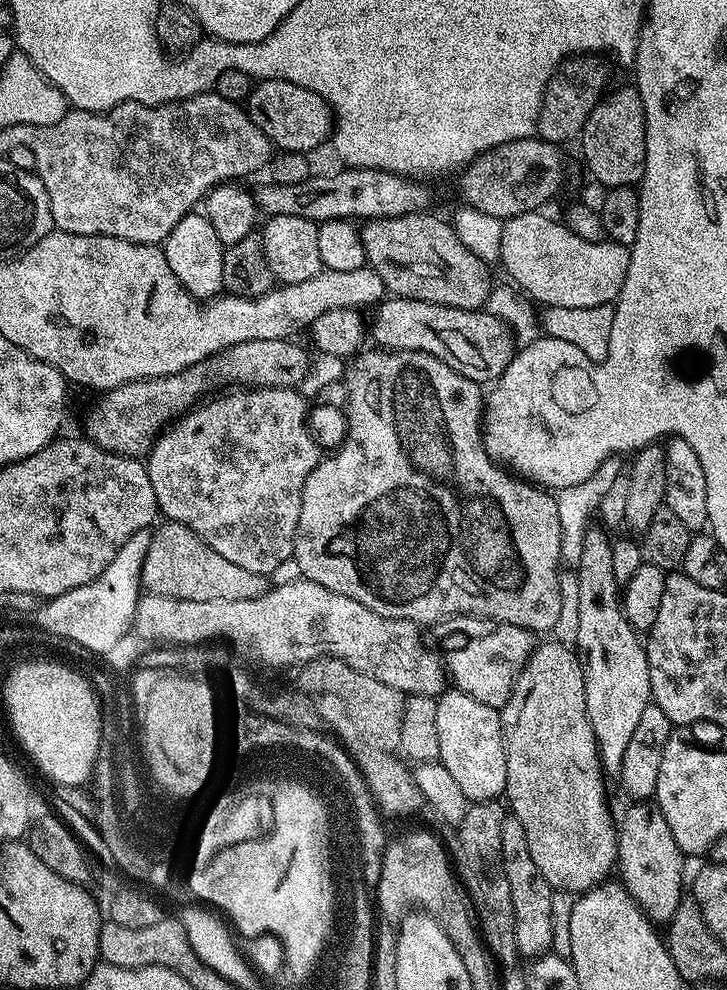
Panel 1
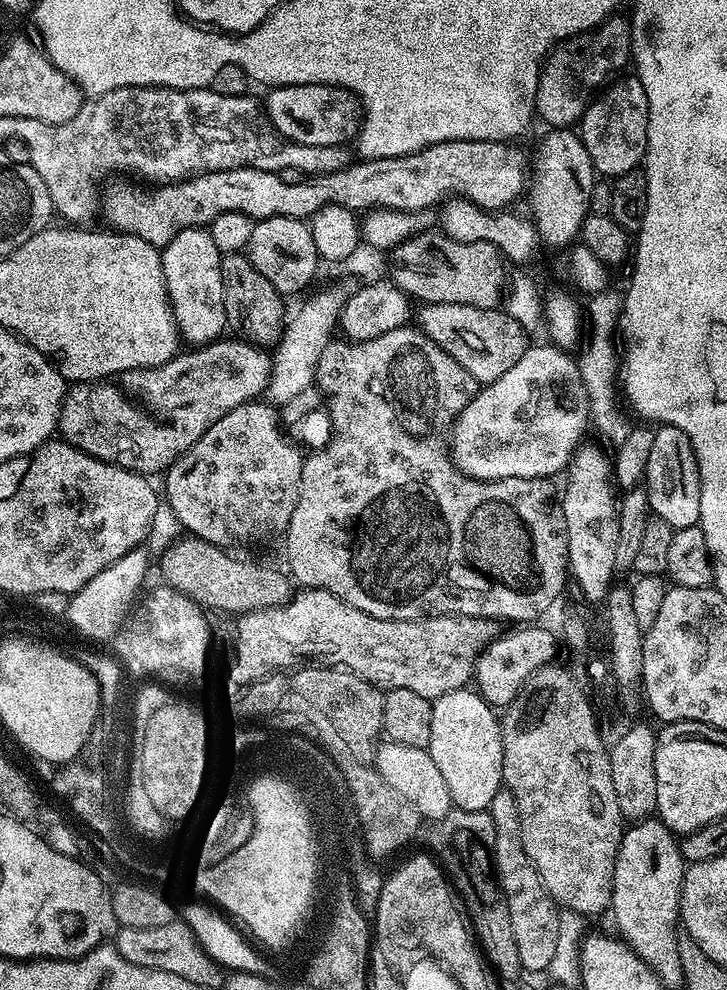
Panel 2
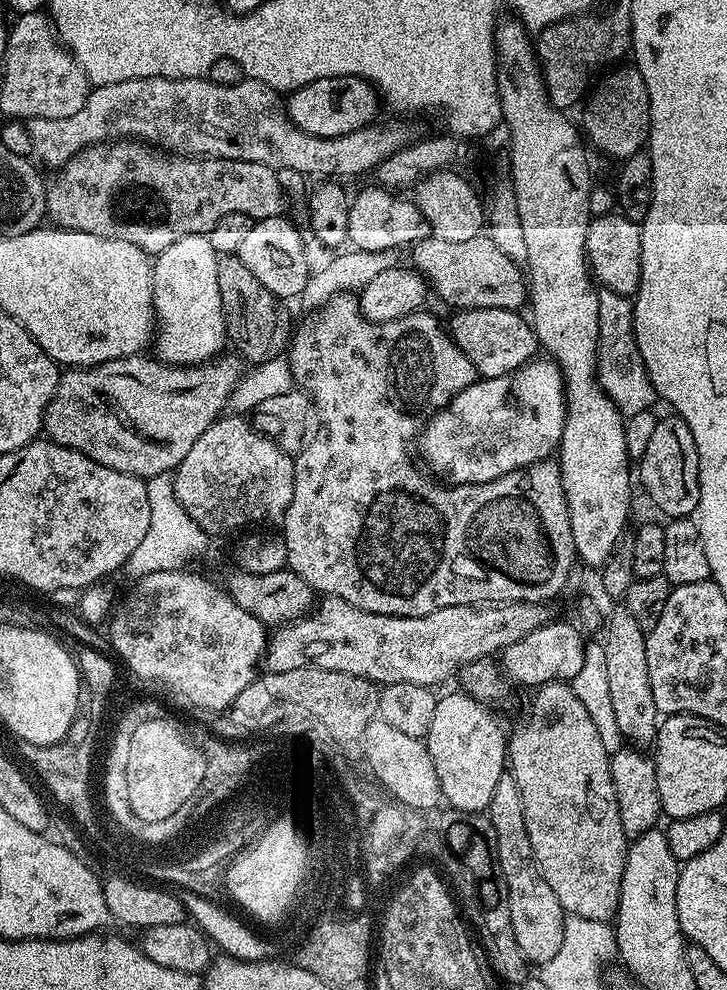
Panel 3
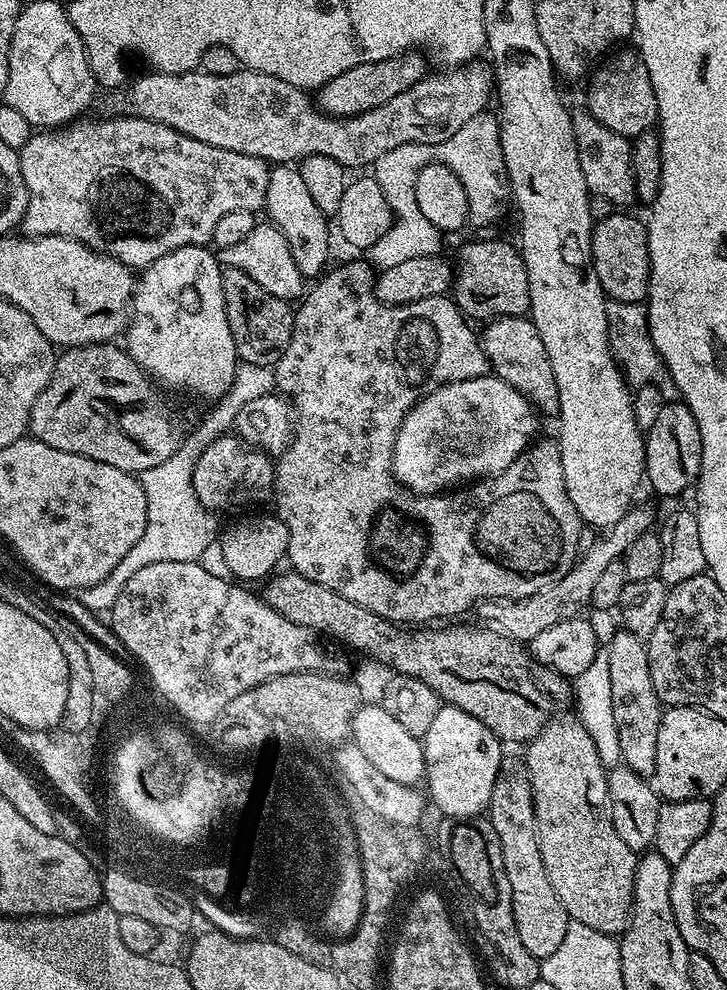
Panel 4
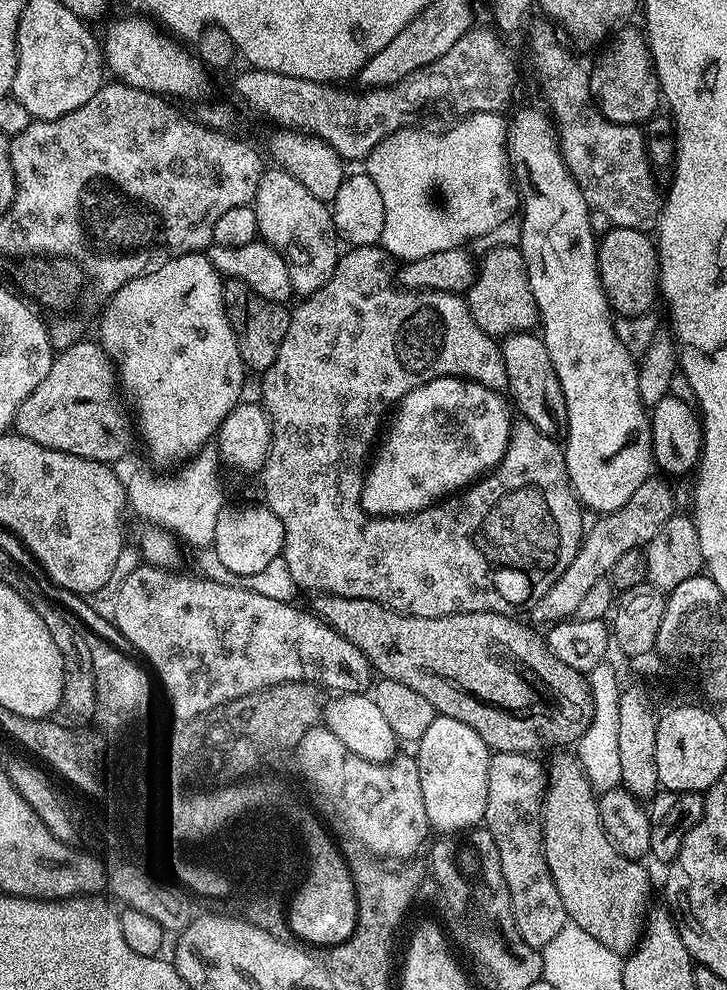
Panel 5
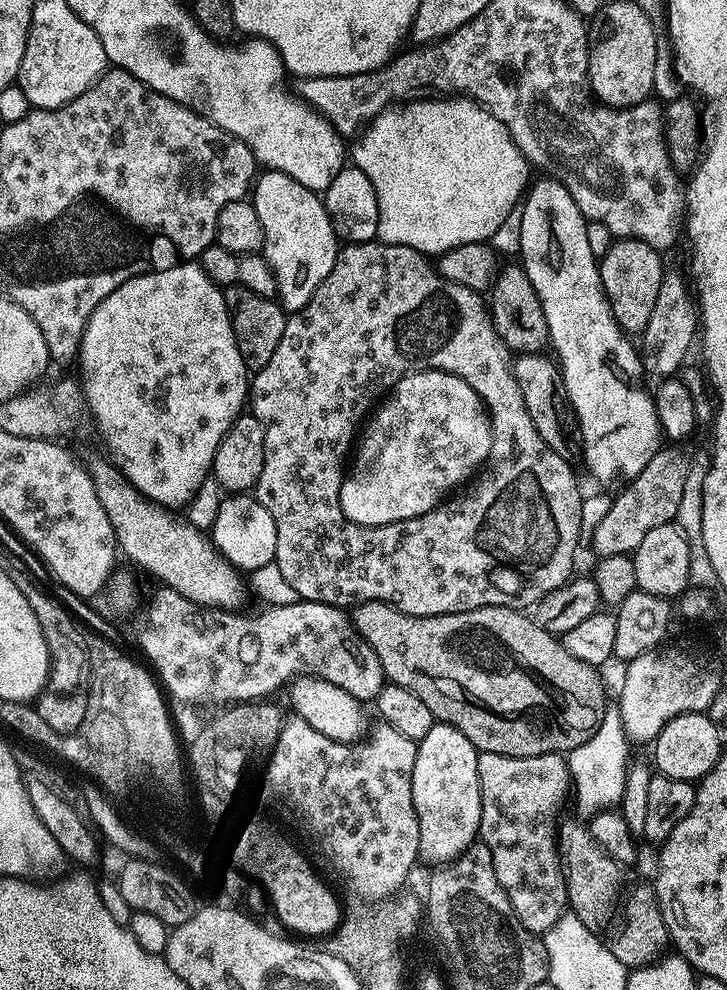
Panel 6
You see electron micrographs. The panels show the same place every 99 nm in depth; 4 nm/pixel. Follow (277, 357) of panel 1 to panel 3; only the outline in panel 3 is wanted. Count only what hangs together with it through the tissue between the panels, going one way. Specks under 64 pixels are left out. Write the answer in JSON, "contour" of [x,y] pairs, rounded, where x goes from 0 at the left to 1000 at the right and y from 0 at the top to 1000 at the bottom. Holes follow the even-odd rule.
{"contour":[[[188,358],[186,360],[175,360],[166,364],[158,364],[157,366],[140,366],[128,372],[94,372],[84,379],[83,389],[77,392],[77,400],[66,407],[66,413],[61,419],[59,439],[65,443],[74,445],[76,448],[84,448],[96,455],[107,455],[107,459],[118,459],[118,463],[124,463],[140,471],[151,471],[151,475],[162,475],[168,479],[202,483],[241,478],[242,473],[250,467],[250,463],[256,463],[256,459],[261,459],[261,451],[267,451],[267,446],[272,446],[272,442],[278,442],[281,435],[296,424],[303,423],[305,417],[312,413],[316,398],[338,379],[337,365],[329,359],[318,359],[304,359],[283,368],[249,370],[245,368],[228,368],[215,362],[202,364],[202,359]]]}

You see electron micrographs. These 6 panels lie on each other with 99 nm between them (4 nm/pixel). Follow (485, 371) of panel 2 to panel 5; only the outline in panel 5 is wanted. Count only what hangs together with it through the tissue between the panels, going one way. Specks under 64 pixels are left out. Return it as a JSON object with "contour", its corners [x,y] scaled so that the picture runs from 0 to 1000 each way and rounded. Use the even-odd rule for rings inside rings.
{"contour":[[[707,335],[692,340],[691,355],[699,379],[697,395],[710,403],[714,419],[728,424],[746,439],[769,445],[781,434],[779,402],[747,342],[732,335]]]}

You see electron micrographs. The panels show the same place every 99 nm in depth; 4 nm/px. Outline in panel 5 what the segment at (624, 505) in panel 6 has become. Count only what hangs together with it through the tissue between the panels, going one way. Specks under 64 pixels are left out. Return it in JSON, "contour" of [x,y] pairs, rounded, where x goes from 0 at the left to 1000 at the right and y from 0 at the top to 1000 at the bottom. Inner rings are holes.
{"contour":[[[902,484],[886,485],[883,491],[878,491],[878,495],[867,499],[861,511],[850,511],[850,515],[829,518],[816,534],[803,538],[792,563],[784,568],[784,572],[779,572],[773,584],[768,584],[768,588],[762,588],[757,596],[751,596],[744,606],[736,607],[735,615],[737,614],[740,625],[754,626],[752,628],[783,625],[791,619],[795,608],[806,604],[812,592],[832,585],[840,579],[845,568],[856,564],[856,560],[873,554],[884,555],[897,546],[900,539],[905,539],[905,535],[916,531],[920,523],[931,520],[930,501],[924,498],[923,491],[917,489],[920,486]]]}

